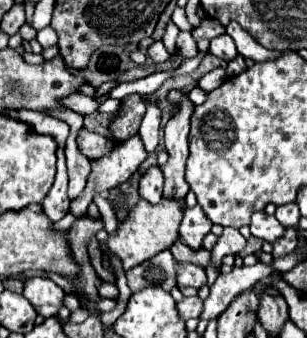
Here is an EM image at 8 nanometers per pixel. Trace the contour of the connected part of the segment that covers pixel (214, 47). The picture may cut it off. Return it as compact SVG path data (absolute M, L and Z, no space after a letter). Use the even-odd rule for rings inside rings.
M221 34L221 36L215 36L211 38L211 46L209 46L209 52L215 54L217 58L221 60L233 60L237 56L237 48L235 48L235 42L229 34Z

